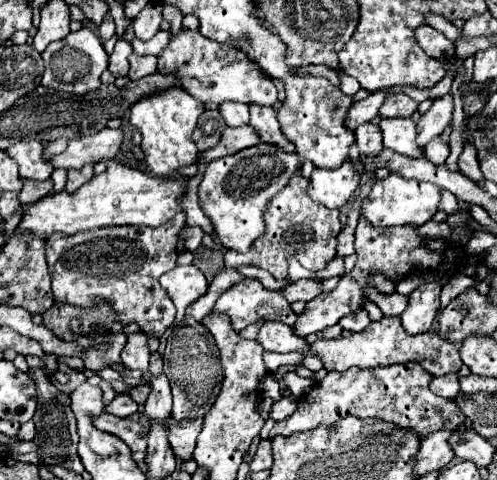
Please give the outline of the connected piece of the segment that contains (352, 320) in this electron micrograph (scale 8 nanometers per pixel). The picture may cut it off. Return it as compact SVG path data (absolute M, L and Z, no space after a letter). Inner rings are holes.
M359 311L355 315L347 315L339 321L339 325L345 329L345 331L351 331L351 333L361 333L365 331L369 325L371 325L371 319L367 315L367 311Z

